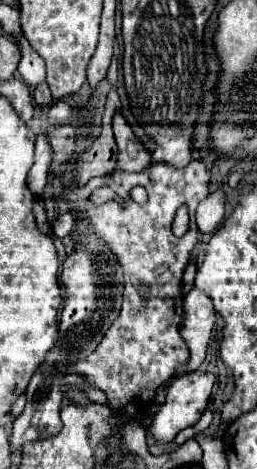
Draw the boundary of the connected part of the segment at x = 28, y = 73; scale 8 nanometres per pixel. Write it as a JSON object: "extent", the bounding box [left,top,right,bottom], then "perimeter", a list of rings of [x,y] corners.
{"extent":[19,41,45,87],"perimeter":[[[27,41],[21,43],[21,63],[19,63],[19,73],[23,77],[23,81],[31,87],[37,85],[37,77],[43,77],[45,73],[45,63],[43,59],[31,49],[31,45]]]}

